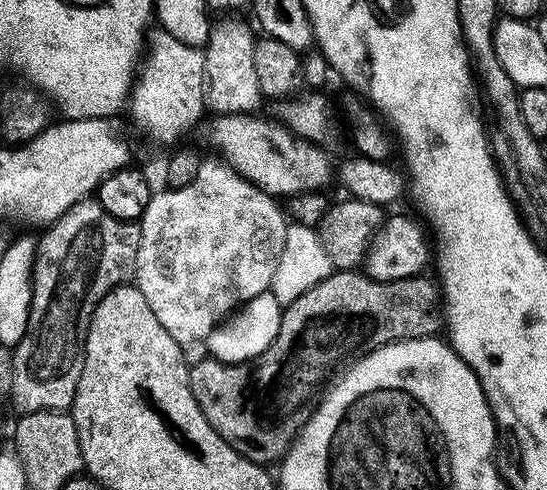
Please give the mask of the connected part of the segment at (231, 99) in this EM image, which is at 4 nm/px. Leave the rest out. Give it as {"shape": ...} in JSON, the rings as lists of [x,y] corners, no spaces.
{"shape":[[[222,17],[210,29],[210,40],[204,48],[206,61],[205,106],[214,115],[245,115],[259,110],[258,102],[264,99],[260,89],[260,81],[256,81],[256,65],[252,61],[256,35],[250,32],[250,27],[242,17]]]}

